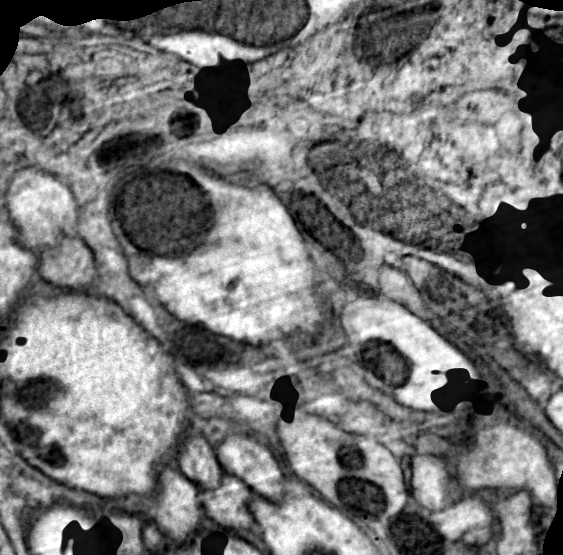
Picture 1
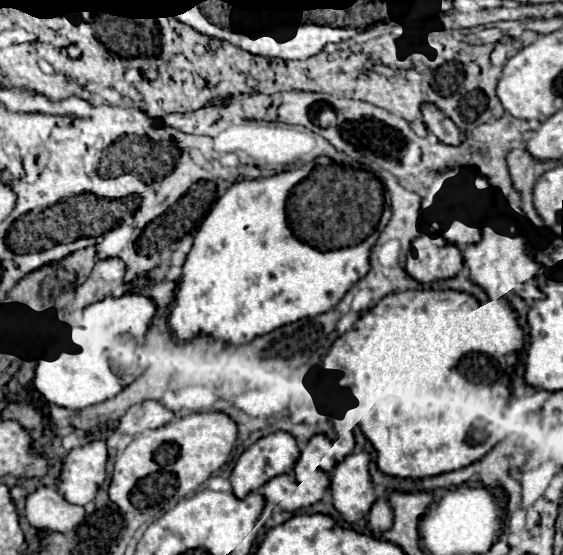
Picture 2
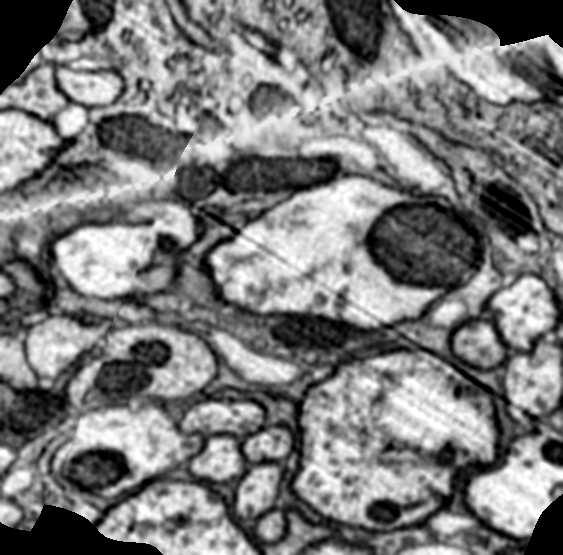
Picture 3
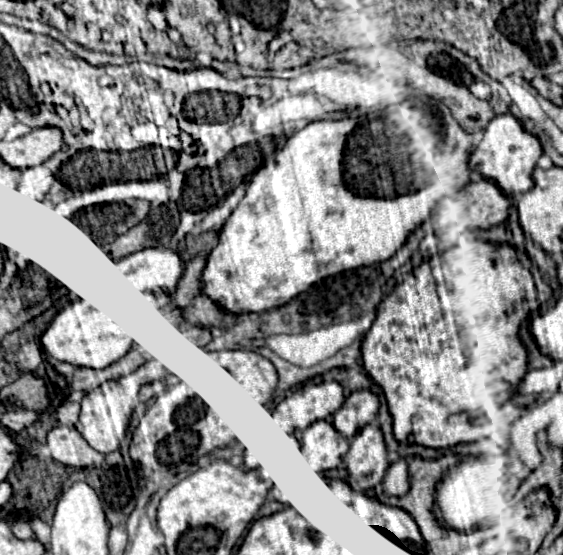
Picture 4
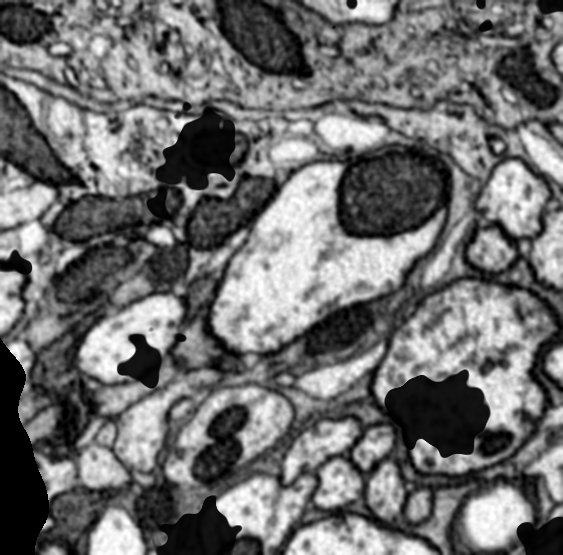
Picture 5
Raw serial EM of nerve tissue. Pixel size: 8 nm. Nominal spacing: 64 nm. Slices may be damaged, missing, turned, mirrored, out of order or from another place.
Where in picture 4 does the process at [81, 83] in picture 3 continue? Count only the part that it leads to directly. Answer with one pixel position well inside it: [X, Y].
[31, 151]

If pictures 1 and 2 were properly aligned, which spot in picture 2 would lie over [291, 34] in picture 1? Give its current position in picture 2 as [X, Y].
[215, 23]

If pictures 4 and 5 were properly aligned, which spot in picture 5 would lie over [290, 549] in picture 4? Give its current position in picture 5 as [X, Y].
[337, 553]

